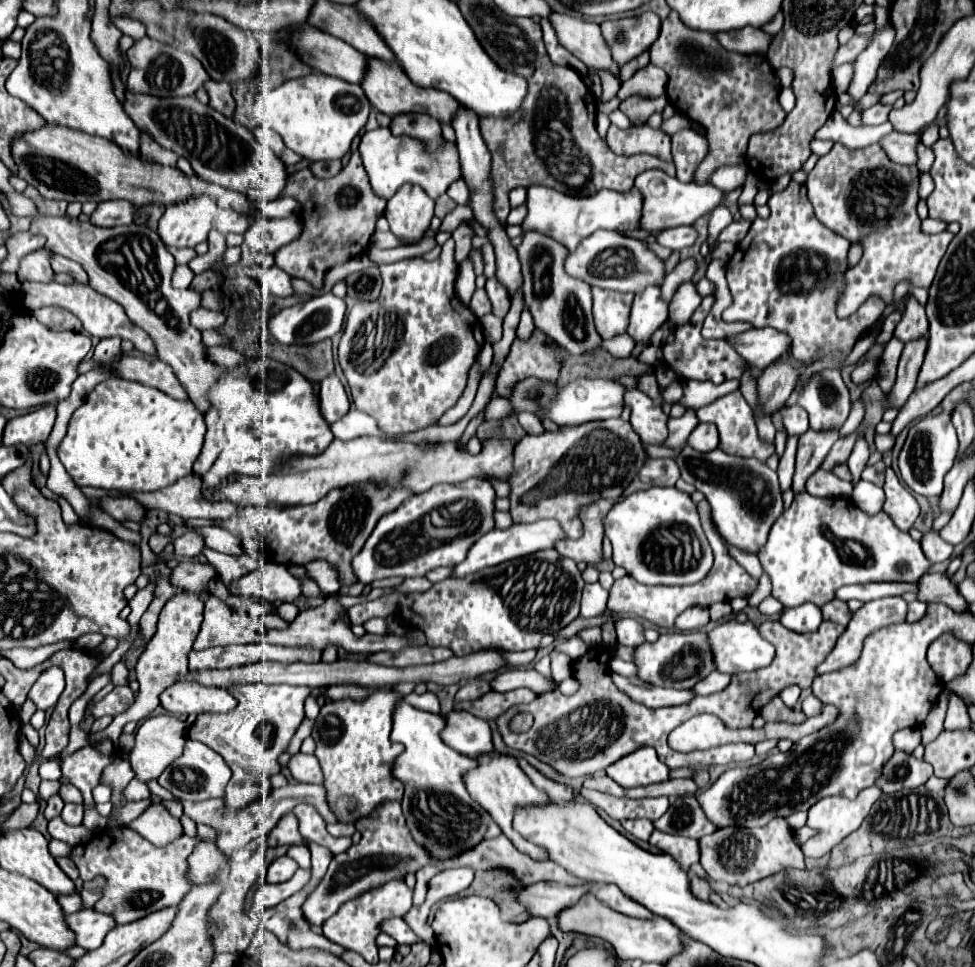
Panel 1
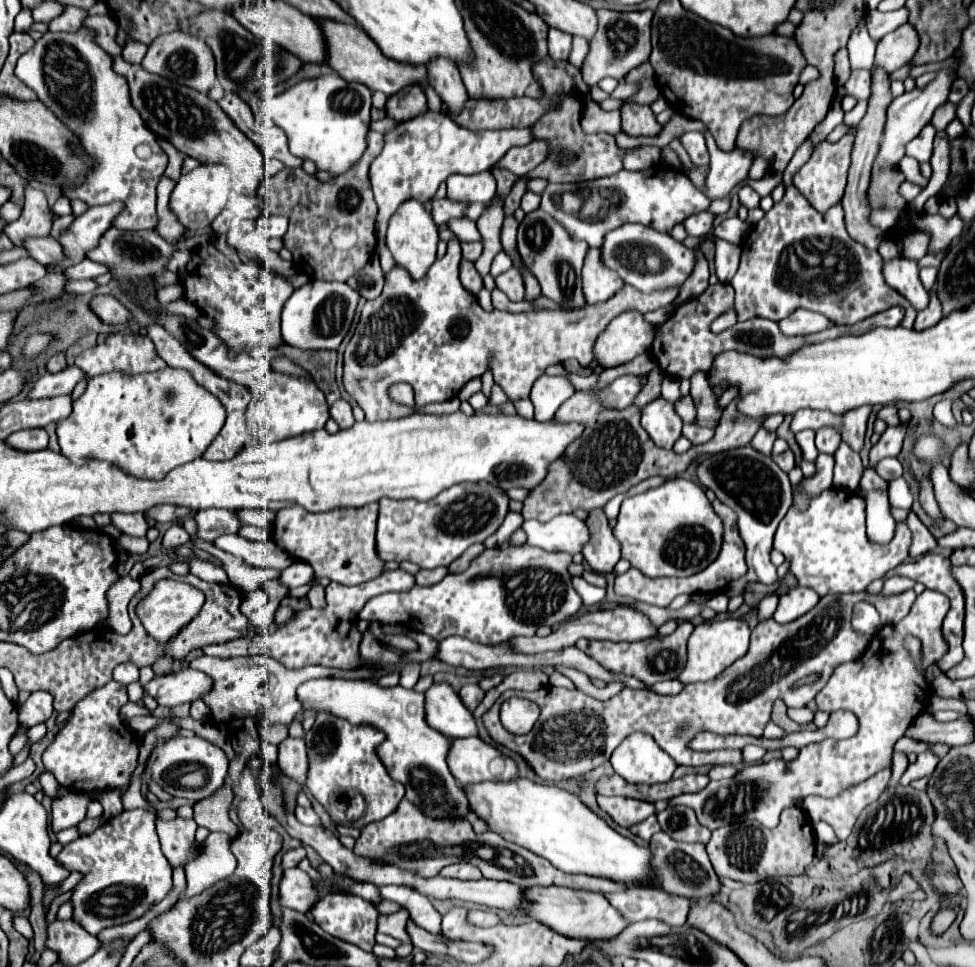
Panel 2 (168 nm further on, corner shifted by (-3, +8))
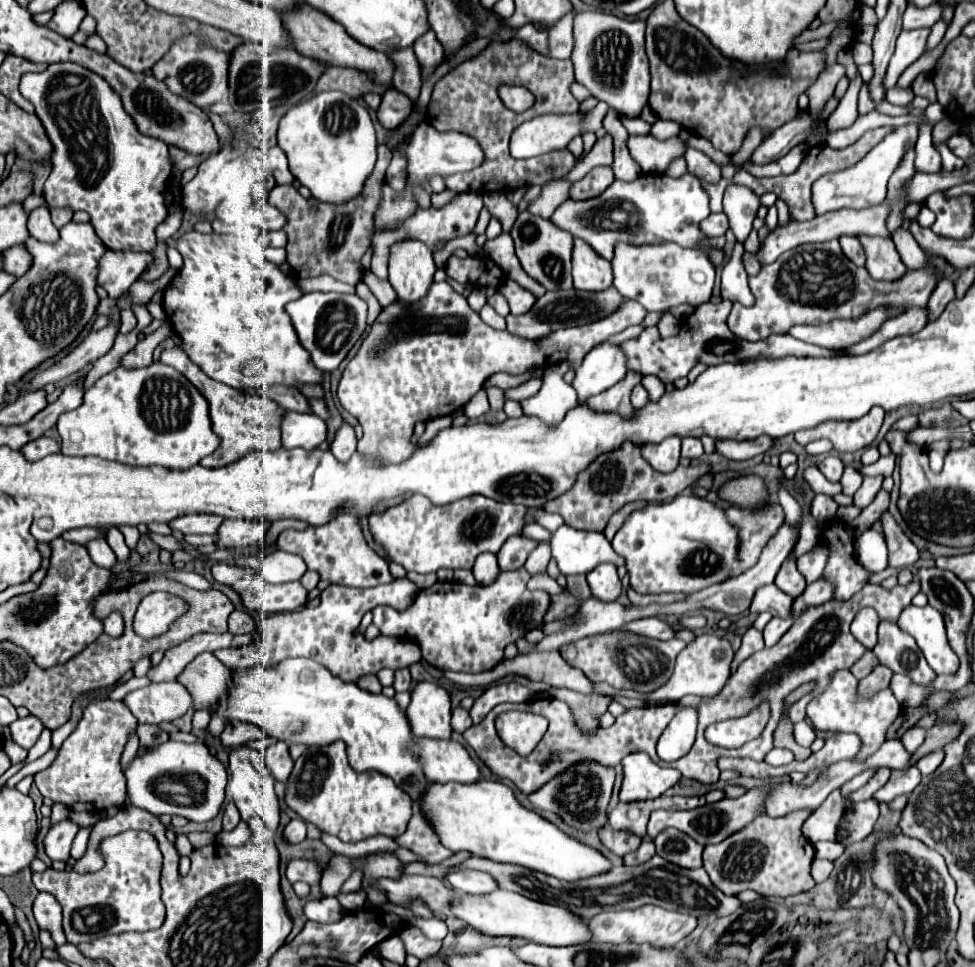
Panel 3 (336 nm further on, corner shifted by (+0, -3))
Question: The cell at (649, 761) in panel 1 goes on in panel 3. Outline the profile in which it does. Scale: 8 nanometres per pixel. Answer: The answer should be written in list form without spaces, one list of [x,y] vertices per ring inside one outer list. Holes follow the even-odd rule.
[[[646,752],[628,754],[622,760],[622,772],[622,802],[658,798],[682,778],[678,770],[662,768],[656,762],[652,762],[652,758]]]

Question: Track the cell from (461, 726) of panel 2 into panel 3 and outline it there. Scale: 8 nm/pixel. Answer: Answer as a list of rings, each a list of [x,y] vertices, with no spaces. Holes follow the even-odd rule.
[[[418,682],[412,690],[412,702],[406,708],[406,716],[418,738],[452,738],[450,694],[438,684]]]

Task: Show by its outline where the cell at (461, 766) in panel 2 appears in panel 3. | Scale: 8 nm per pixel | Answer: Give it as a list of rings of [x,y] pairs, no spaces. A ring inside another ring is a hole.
[[[416,740],[416,754],[422,758],[426,778],[430,782],[474,784],[480,780],[480,768],[468,756],[468,750],[454,740]]]

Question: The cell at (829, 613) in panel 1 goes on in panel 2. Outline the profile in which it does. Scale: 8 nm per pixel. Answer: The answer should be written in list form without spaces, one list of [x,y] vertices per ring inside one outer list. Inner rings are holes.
[[[859,603],[855,607],[853,625],[855,625],[857,631],[863,631],[863,633],[877,633],[877,631],[883,629],[883,623],[877,615],[877,609],[869,603]]]

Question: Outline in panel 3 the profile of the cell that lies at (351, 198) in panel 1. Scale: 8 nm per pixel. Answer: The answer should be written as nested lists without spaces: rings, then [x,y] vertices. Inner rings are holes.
[[[378,146],[378,162],[366,178],[362,194],[344,204],[326,204],[316,198],[304,198],[294,186],[276,186],[268,202],[286,216],[284,232],[288,234],[288,264],[300,278],[330,274],[332,278],[356,286],[362,278],[360,260],[370,246],[372,218],[380,202],[380,182],[390,164],[390,148]]]

